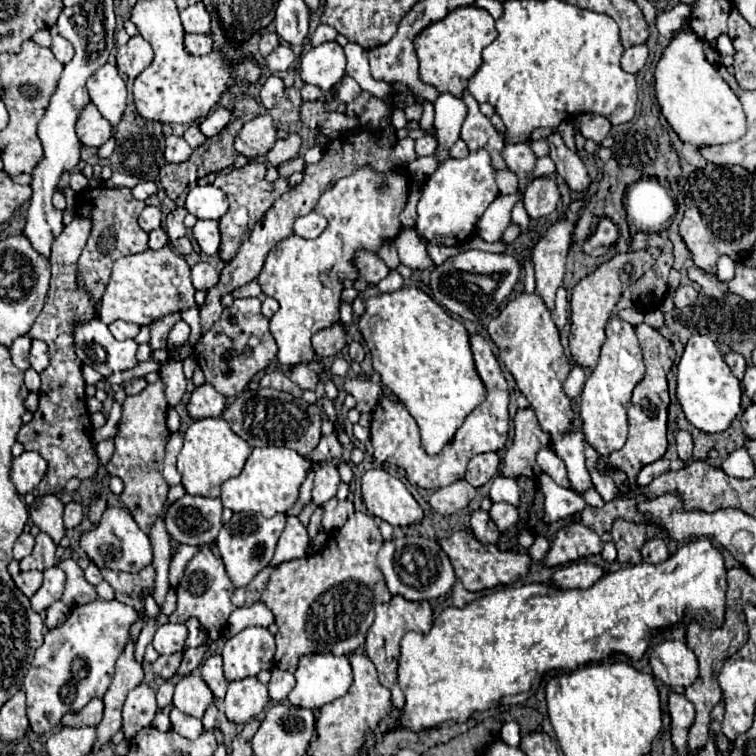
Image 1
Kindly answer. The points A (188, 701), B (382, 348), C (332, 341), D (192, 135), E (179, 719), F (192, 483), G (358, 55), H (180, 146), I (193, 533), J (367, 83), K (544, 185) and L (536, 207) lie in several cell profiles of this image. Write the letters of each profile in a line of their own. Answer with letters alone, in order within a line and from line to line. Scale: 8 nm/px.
A
B
C
D
E
F
G J
H
I
K L

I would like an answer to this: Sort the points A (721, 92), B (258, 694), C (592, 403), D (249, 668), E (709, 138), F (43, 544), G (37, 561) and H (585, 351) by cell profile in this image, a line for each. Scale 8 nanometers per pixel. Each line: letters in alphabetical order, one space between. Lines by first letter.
A E
B
C
D
F G
H

